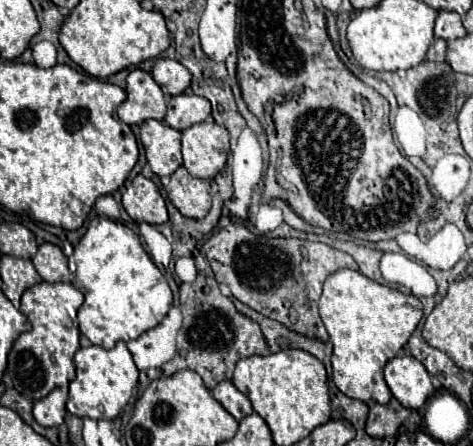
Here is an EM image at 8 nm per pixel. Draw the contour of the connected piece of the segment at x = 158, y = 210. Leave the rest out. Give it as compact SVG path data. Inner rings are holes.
M135 176L123 192L123 208L135 222L163 224L167 222L165 200L153 180L145 176Z

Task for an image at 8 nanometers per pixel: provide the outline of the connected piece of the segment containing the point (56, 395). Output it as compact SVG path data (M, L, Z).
M59 388L53 390L51 394L47 394L45 398L37 400L33 404L33 416L35 416L35 420L41 426L47 426L47 428L61 426L63 418L65 418L65 412L67 412L65 400L67 400L67 396Z

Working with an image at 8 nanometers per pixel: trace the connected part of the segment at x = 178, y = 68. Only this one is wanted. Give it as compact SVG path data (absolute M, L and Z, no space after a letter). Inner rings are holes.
M159 58L153 66L153 80L163 88L165 94L177 96L183 94L185 88L191 84L191 74L189 70L171 58Z

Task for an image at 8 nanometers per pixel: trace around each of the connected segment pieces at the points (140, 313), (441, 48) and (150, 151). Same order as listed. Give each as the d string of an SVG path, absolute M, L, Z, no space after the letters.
M95 216L89 222L85 236L68 257L68 267L75 273L75 284L85 296L77 314L79 330L101 348L109 350L119 340L135 340L145 330L157 326L171 308L171 288L143 250L139 236L109 218Z
M437 40L431 48L429 48L429 52L427 52L427 58L433 62L443 62L445 60L445 50L447 50L447 42L445 40Z
M145 120L141 124L141 142L155 176L171 176L183 164L179 130L159 120Z

